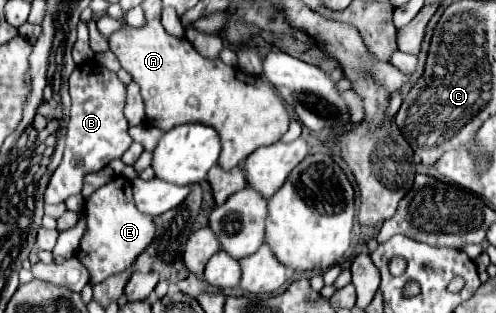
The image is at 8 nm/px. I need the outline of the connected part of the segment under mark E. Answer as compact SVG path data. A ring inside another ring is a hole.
M114 176L112 182L108 182L88 198L86 216L88 228L80 240L76 258L88 268L90 286L96 286L108 276L130 268L138 254L142 254L154 238L154 222L134 206L132 186L124 176Z

